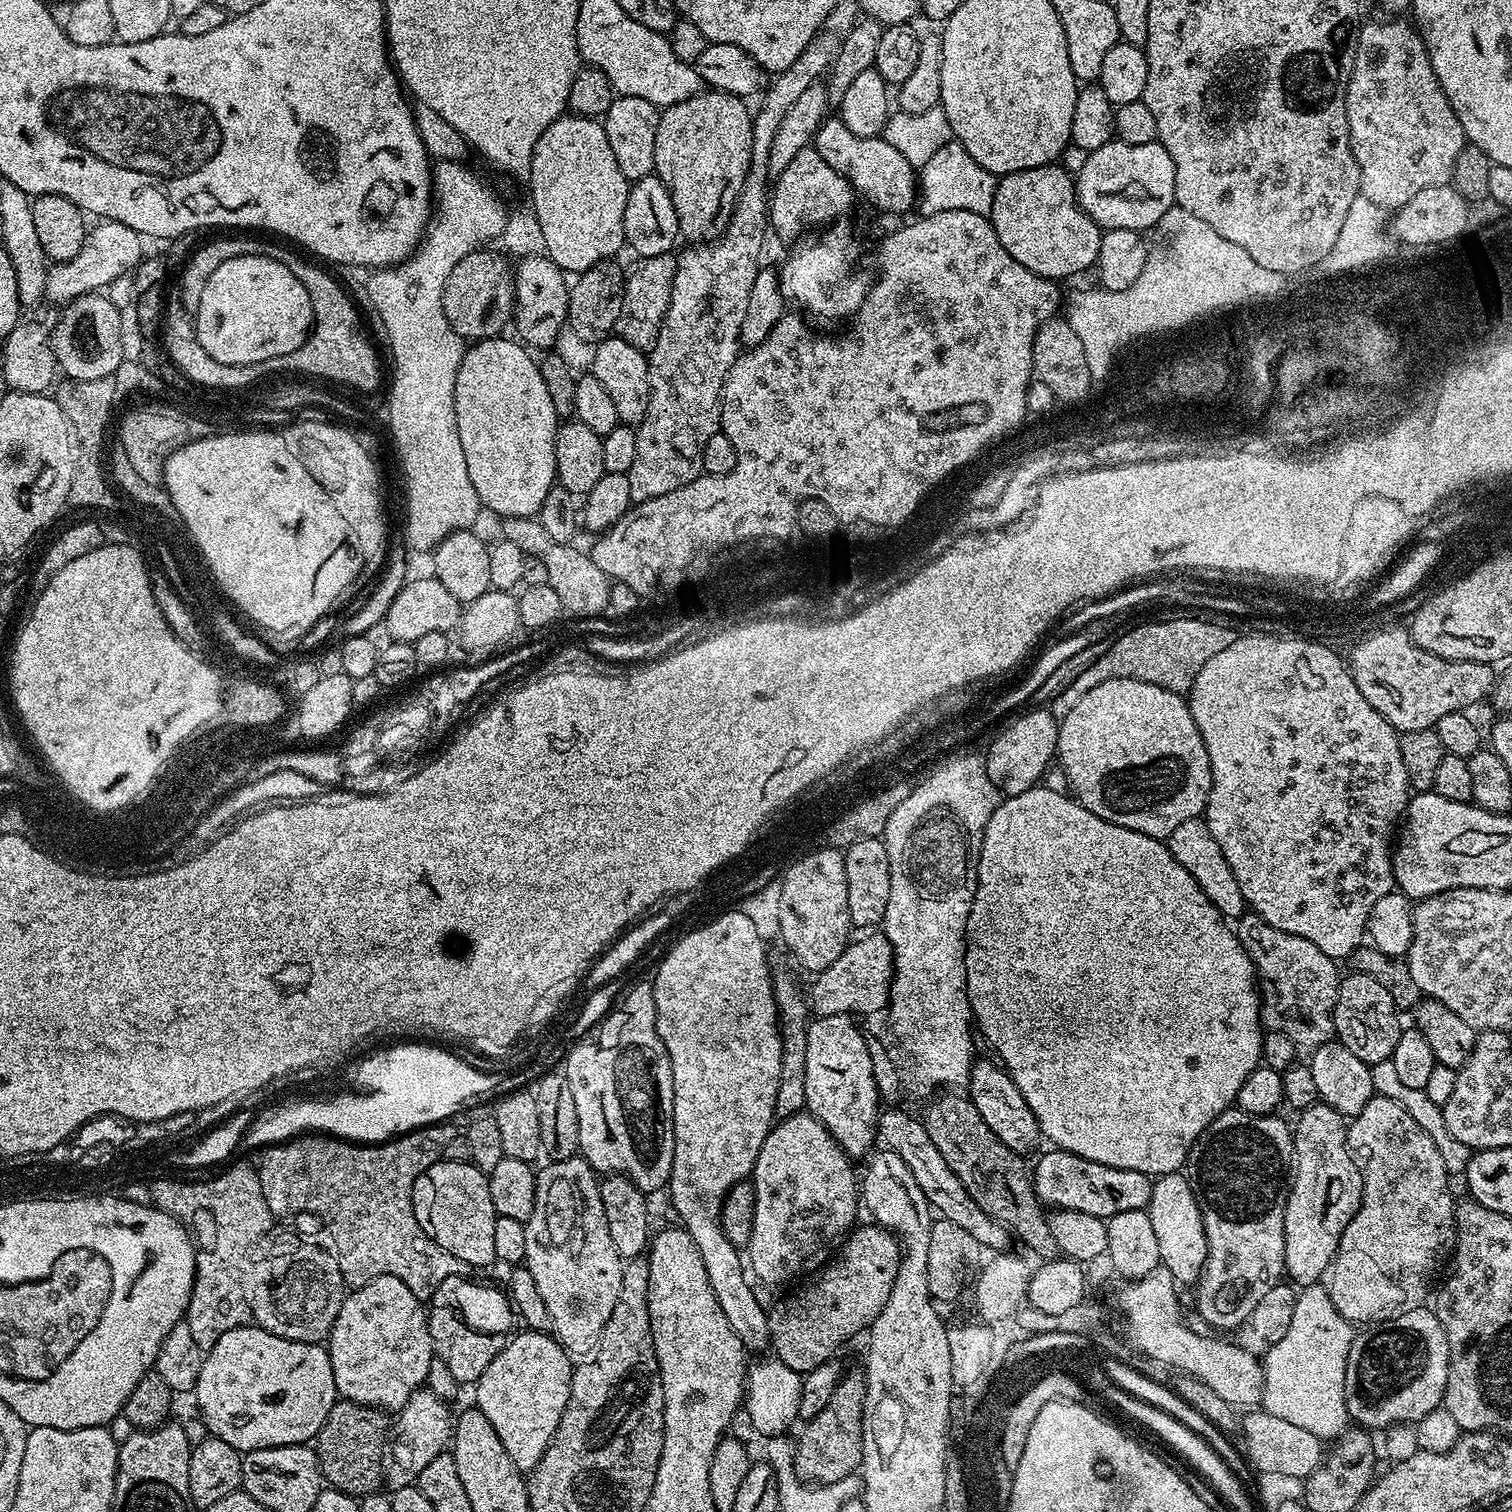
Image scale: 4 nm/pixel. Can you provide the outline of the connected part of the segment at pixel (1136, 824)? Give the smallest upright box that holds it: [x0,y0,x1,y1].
[1058,678,1212,841]

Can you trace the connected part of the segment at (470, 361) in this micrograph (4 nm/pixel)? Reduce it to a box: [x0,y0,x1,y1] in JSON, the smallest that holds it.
[454,338,558,518]

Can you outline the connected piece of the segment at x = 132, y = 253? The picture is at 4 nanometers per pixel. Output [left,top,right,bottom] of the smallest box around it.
[44,220,145,306]

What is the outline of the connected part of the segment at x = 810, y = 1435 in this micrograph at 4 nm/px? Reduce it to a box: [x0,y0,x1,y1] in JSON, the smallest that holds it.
[796,1371,866,1484]

